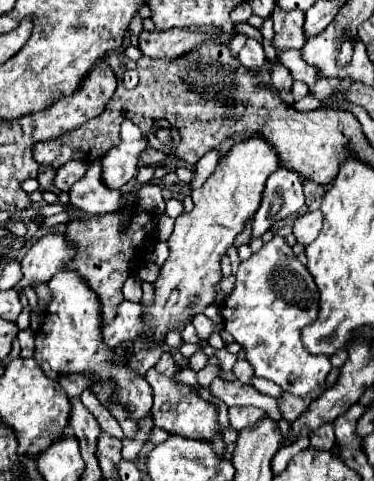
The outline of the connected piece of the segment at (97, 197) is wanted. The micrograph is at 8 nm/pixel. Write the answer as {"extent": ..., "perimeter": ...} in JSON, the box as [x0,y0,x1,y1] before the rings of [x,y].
{"extent":[70,160,122,214],"perimeter":[[[100,160],[88,164],[88,172],[70,188],[70,204],[86,214],[106,214],[120,208],[122,192],[108,188],[102,180]]]}

